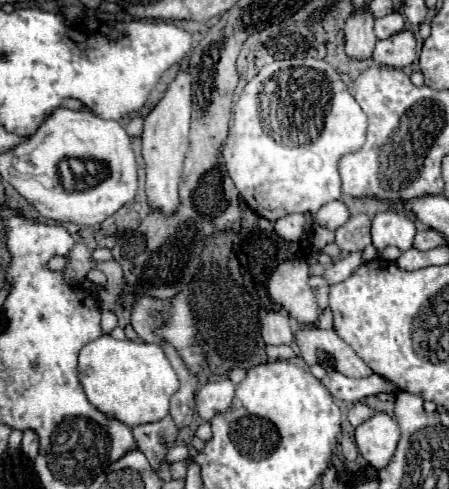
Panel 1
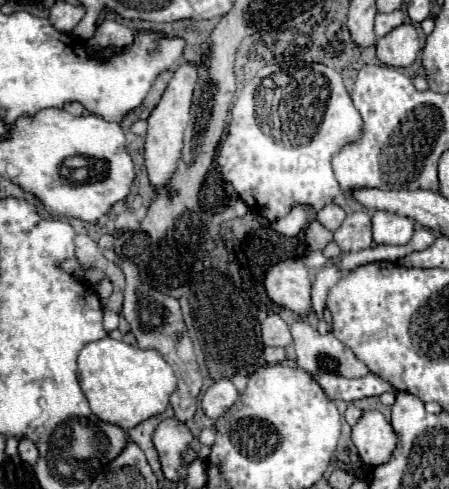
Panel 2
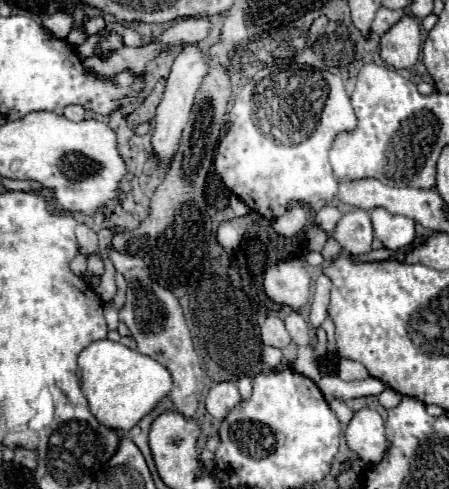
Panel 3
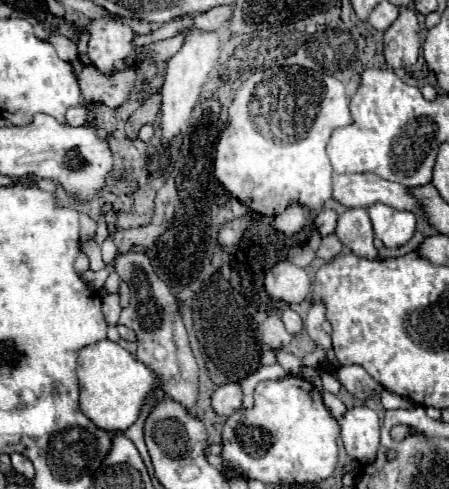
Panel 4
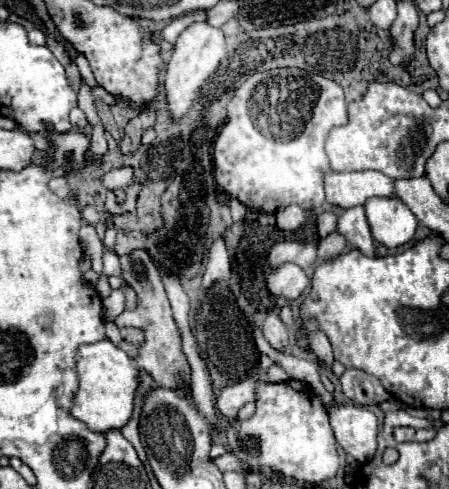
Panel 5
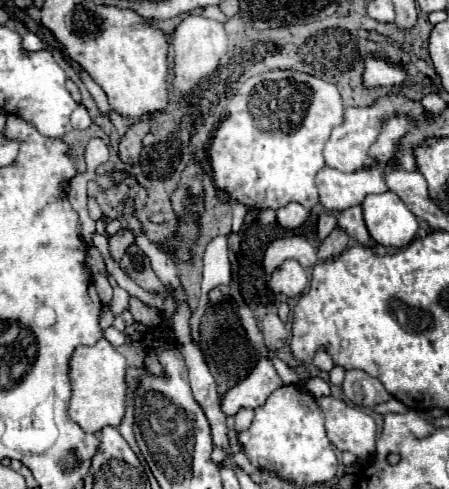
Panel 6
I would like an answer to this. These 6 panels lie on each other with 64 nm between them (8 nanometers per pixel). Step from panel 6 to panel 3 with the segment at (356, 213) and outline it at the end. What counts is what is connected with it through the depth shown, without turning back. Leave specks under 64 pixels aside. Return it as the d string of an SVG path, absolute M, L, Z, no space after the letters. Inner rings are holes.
M352 210L344 214L332 236L352 256L364 256L372 252L372 222L368 212Z

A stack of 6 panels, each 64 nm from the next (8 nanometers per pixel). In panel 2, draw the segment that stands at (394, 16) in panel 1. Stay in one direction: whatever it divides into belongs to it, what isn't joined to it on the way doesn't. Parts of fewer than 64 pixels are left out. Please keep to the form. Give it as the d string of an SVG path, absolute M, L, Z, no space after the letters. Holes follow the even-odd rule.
M396 10L396 12L390 12L390 14L376 14L376 26L374 26L374 32L378 38L382 38L384 34L388 34L392 28L400 26L402 22L406 22L406 16L402 10Z

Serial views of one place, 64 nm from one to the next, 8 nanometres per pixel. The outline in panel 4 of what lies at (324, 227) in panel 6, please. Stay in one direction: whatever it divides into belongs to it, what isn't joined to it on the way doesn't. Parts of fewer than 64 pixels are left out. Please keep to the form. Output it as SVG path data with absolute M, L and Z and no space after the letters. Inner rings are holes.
M320 210L318 216L316 216L316 220L314 220L320 236L332 234L334 228L336 228L336 220L338 220L338 214L334 210Z

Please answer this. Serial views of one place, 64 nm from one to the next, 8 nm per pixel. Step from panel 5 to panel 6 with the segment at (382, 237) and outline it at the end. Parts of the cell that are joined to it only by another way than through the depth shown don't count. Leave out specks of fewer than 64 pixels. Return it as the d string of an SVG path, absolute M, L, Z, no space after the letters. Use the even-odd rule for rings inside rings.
M390 190L366 196L362 210L370 238L386 248L408 246L418 230L418 218Z

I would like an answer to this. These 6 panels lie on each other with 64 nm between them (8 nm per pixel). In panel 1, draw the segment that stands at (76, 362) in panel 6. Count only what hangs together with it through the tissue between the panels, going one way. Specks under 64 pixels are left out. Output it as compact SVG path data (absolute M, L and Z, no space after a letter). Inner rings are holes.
M110 334L100 336L98 340L88 342L80 350L78 358L78 372L80 372L80 384L90 400L90 404L104 412L104 416L120 420L122 424L128 424L130 428L146 422L156 422L168 414L168 402L170 396L178 390L178 378L172 370L170 362L166 360L162 348L158 344L146 344L142 340L130 342L130 340L116 340Z

